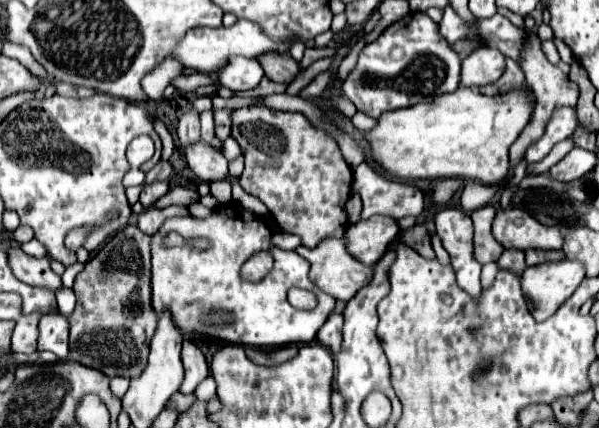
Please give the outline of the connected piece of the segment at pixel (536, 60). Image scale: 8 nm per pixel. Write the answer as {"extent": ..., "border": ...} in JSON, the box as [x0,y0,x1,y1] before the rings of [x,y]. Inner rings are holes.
{"extent":[509,31,579,169],"border":[[[533,31],[527,33],[527,41],[525,41],[525,47],[523,47],[523,51],[521,51],[521,61],[519,61],[519,65],[521,65],[521,69],[523,69],[523,73],[525,73],[525,81],[529,83],[529,87],[531,87],[533,93],[537,95],[537,107],[535,107],[535,113],[533,113],[529,125],[523,129],[521,137],[517,137],[517,141],[515,141],[515,143],[511,145],[511,149],[509,149],[509,163],[511,163],[511,169],[515,169],[515,165],[521,161],[521,153],[525,153],[525,149],[527,149],[535,139],[541,137],[541,133],[543,133],[543,129],[545,129],[545,123],[549,121],[553,109],[559,107],[559,105],[571,105],[571,107],[575,107],[575,105],[577,105],[577,97],[579,97],[579,87],[573,85],[573,83],[569,81],[569,77],[559,71],[559,67],[555,67],[555,65],[551,65],[551,63],[547,61],[547,57],[545,57],[545,53],[543,53],[543,49],[541,49],[541,39],[539,39]]]}

